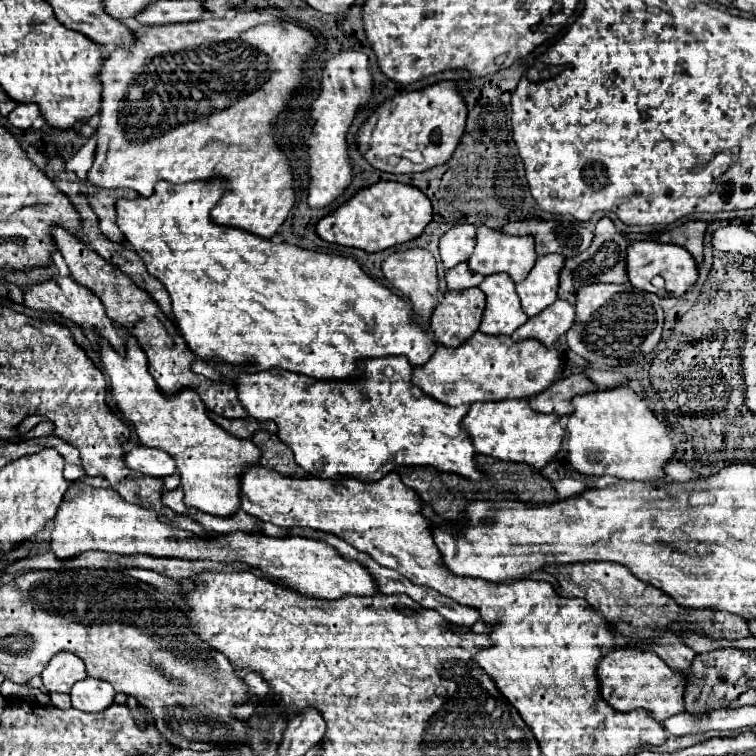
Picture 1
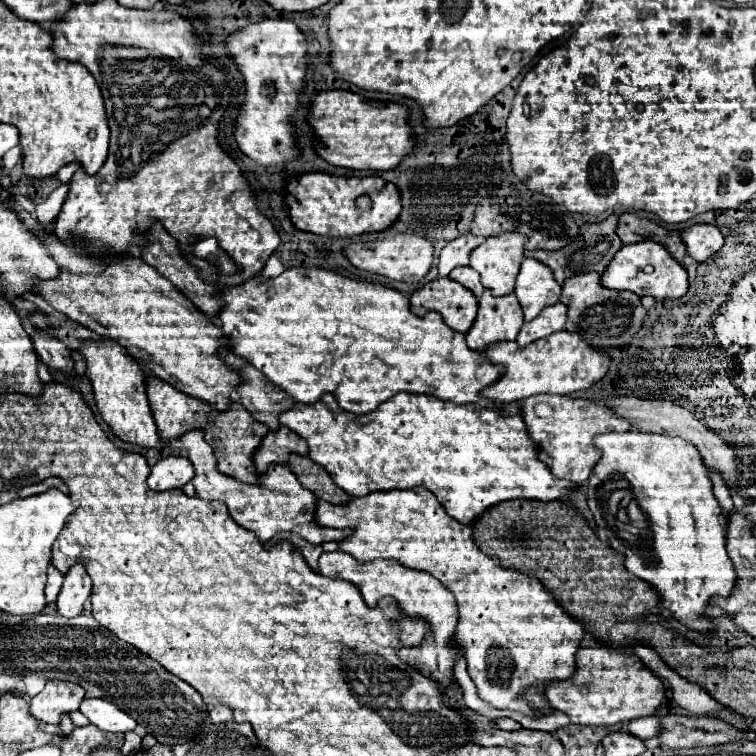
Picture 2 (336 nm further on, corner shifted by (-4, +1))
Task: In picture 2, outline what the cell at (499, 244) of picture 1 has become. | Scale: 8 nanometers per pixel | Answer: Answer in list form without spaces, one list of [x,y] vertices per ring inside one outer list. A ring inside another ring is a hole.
[[[506,231],[506,233],[502,233],[502,235],[486,237],[484,243],[478,245],[478,247],[470,253],[470,267],[480,273],[482,285],[484,285],[486,289],[490,289],[492,295],[502,297],[502,295],[514,291],[514,281],[516,281],[520,263],[522,263],[522,259],[524,259],[524,243],[526,243],[526,235],[516,233],[516,231]]]

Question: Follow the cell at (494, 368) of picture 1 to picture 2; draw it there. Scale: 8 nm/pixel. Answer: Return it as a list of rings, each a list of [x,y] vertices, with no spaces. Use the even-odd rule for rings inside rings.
[[[568,331],[538,339],[526,347],[520,347],[516,341],[494,343],[494,347],[488,347],[484,353],[494,365],[502,365],[506,369],[506,373],[494,385],[482,391],[484,397],[500,403],[520,401],[538,393],[570,395],[576,391],[584,391],[604,379],[610,367],[610,355],[592,349],[578,333]]]

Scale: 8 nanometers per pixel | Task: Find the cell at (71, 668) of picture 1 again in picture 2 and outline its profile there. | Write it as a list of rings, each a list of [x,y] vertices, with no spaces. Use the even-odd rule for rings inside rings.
[[[48,681],[44,691],[40,691],[36,697],[32,697],[30,715],[38,721],[48,723],[48,725],[60,725],[62,715],[70,713],[70,711],[76,711],[80,707],[82,699],[84,699],[84,689],[82,687],[78,687],[74,683],[66,683],[66,681]]]

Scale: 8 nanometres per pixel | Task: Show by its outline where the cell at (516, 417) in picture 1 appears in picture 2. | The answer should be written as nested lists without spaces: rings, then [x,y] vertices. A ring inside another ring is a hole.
[[[532,395],[522,405],[522,419],[528,427],[532,441],[542,449],[542,461],[560,479],[570,479],[574,483],[588,481],[594,465],[600,461],[602,453],[594,447],[594,437],[608,431],[632,431],[634,425],[608,409],[602,401],[590,401],[580,397],[558,397],[558,395]]]

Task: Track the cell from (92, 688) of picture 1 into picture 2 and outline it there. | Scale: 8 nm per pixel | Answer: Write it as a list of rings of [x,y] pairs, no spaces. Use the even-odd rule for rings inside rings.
[[[84,699],[80,711],[88,717],[92,725],[96,725],[102,731],[126,733],[126,731],[134,731],[136,727],[134,719],[128,713],[120,711],[114,703],[108,703],[104,699]]]

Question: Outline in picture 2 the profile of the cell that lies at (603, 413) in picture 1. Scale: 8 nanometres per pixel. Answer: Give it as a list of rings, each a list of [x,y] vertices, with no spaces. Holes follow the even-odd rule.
[[[608,433],[608,435],[598,435],[594,439],[594,445],[598,449],[602,449],[602,459],[598,461],[598,465],[594,467],[590,479],[588,479],[588,507],[594,513],[594,521],[600,529],[608,529],[608,543],[612,549],[616,549],[620,555],[624,555],[624,565],[626,569],[646,581],[652,589],[656,589],[658,597],[660,597],[660,609],[670,609],[670,615],[674,619],[678,619],[682,625],[686,625],[692,631],[698,633],[712,633],[716,629],[716,625],[712,621],[708,621],[706,617],[706,607],[712,595],[730,595],[734,585],[736,585],[736,571],[734,565],[726,553],[726,529],[720,521],[720,503],[716,501],[714,493],[712,493],[712,481],[708,477],[708,469],[704,467],[704,463],[698,459],[698,449],[692,443],[686,443],[684,439],[678,437],[664,437],[664,435],[650,435],[650,433]]]

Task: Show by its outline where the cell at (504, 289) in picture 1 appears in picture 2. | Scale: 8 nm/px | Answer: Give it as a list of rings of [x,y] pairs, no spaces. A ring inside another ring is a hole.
[[[484,291],[478,299],[478,315],[466,333],[466,343],[482,353],[492,343],[514,341],[522,325],[524,317],[514,293],[494,297],[490,291]]]

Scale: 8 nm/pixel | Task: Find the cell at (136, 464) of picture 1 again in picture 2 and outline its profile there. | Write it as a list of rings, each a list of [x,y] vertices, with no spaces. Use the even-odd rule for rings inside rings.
[[[166,457],[152,467],[152,473],[148,477],[148,485],[154,487],[154,491],[182,489],[182,485],[192,481],[192,477],[194,477],[194,467],[188,459]]]

